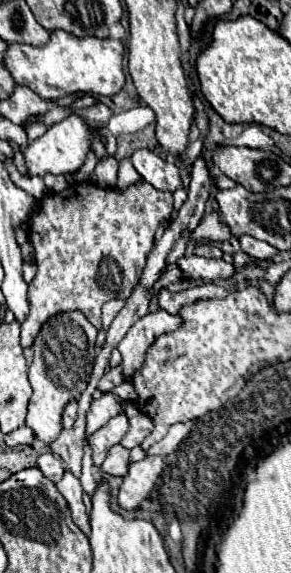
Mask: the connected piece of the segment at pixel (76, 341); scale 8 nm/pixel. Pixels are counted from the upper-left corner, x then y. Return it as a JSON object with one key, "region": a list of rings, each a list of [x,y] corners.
{"region":[[[79,311],[59,313],[41,327],[41,333],[33,343],[35,357],[29,367],[29,383],[33,395],[29,399],[27,419],[25,419],[25,425],[33,429],[35,441],[51,445],[59,437],[63,429],[61,415],[67,401],[73,401],[79,393],[83,393],[91,377],[93,361],[97,355],[95,349],[97,333],[99,333],[97,327],[93,327]]]}

